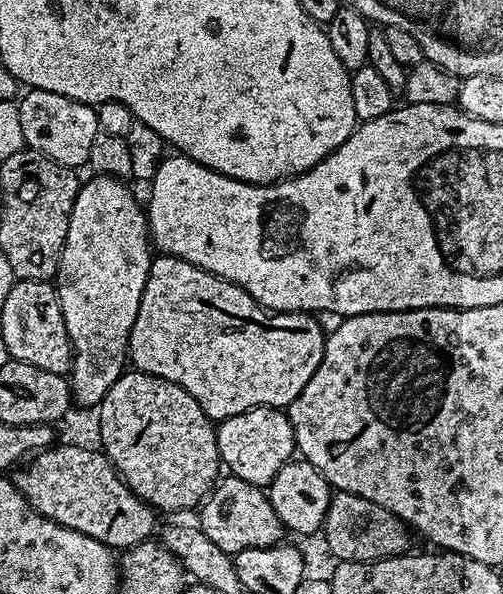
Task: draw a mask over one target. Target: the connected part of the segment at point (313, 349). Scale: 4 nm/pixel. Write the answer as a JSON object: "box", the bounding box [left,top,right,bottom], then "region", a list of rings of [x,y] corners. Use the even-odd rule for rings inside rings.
{"box":[127,253,324,420],"region":[[[160,253],[151,259],[151,271],[141,292],[141,304],[137,308],[137,320],[133,320],[127,349],[134,369],[185,388],[185,392],[201,404],[208,418],[222,420],[258,406],[290,406],[301,388],[309,384],[309,376],[317,372],[324,341],[318,320],[310,313],[277,314],[265,310],[237,284],[171,254]]]}

